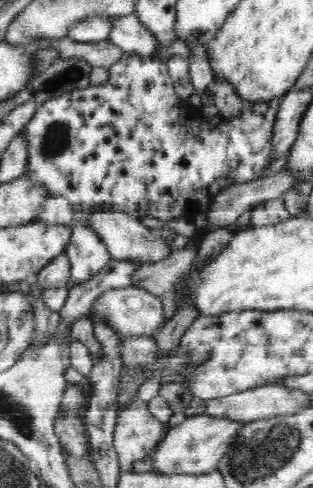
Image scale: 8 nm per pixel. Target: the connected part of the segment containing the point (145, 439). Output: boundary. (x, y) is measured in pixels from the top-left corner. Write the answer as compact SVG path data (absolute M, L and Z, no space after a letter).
M139 398L129 401L128 406L118 413L113 443L119 456L120 470L122 472L132 471L132 465L135 461L143 459L143 457L147 457L147 455L151 455L155 451L163 439L163 426L164 423L153 417L147 404L142 404Z

